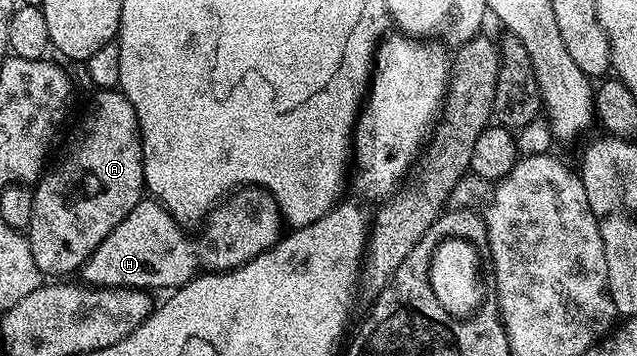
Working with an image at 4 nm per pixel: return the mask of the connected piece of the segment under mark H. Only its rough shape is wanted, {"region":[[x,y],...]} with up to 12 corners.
{"region":[[244,187],[190,241],[141,200],[81,270],[97,289],[174,291],[279,244],[272,193]]}

